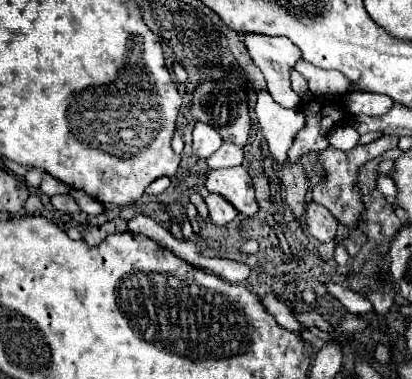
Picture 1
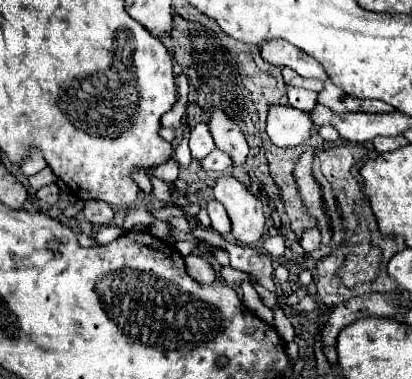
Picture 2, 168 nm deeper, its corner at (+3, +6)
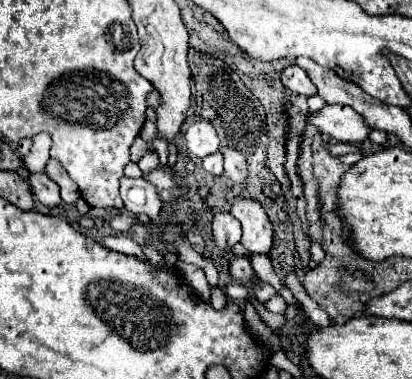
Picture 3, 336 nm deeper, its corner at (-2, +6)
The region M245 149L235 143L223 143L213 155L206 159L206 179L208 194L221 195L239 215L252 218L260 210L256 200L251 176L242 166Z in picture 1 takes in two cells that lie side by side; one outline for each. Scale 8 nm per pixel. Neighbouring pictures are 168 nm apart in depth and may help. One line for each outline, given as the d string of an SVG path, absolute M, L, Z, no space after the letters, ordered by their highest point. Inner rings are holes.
M223 143L213 155L206 159L208 170L225 169L242 166L245 149L235 145L235 143Z
M243 166L208 170L204 180L208 194L221 195L239 215L252 218L260 210L251 176Z

